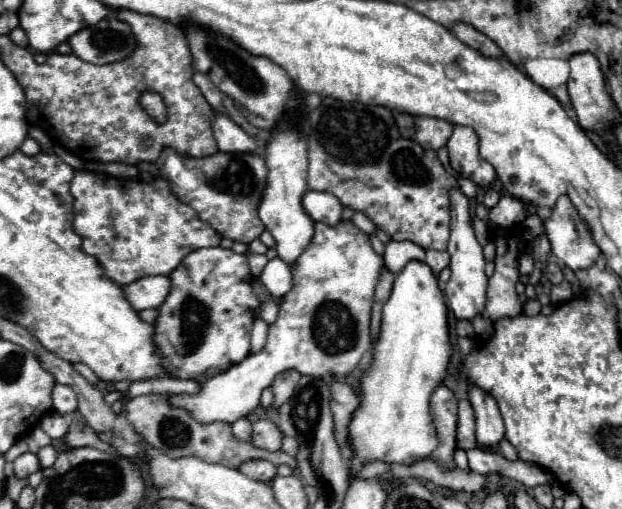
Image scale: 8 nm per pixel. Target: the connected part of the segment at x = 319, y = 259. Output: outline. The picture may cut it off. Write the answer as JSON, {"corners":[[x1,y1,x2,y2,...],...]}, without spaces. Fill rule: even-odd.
{"corners":[[341,221,337,227,317,223,309,247,293,265,293,289,281,299,279,317,269,325,263,351,207,379,193,395,171,395,169,403,185,409,199,423,233,423,259,407,263,389,281,371,297,369,301,375,323,379,349,375,371,349,369,317,373,291,383,267,383,257,373,251,369,237,351,221]]}

